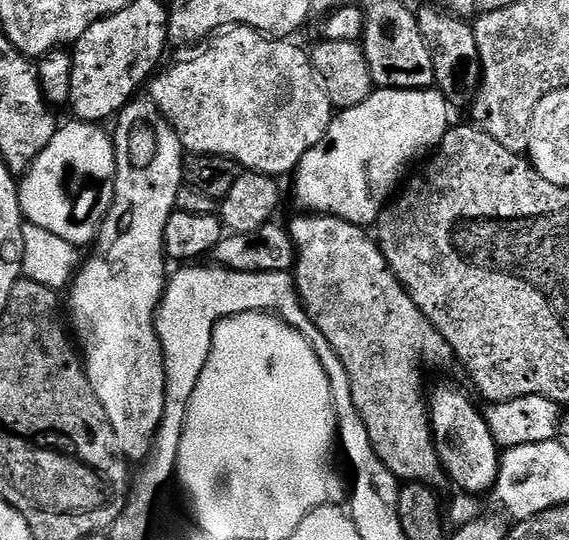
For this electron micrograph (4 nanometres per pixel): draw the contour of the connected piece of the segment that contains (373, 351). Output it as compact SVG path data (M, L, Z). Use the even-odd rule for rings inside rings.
M316 214L300 215L301 216L295 217L294 220L290 222L290 224L287 224L287 231L291 239L293 239L293 246L295 249L295 263L291 269L291 276L294 276L294 278L292 277L292 279L295 281L295 291L298 297L300 297L300 299L303 301L303 306L305 302L306 314L309 315L311 319L313 319L314 326L317 327L319 331L321 331L318 333L320 333L323 339L327 341L330 346L333 347L333 349L335 350L335 354L340 358L340 360L343 362L343 366L347 370L347 374L349 375L349 381L351 382L351 398L355 402L355 410L358 414L361 415L361 417L363 418L363 422L367 426L367 434L371 438L371 446L375 450L375 454L383 462L383 466L385 468L388 468L389 471L397 477L398 481L412 482L415 484L428 484L429 487L434 490L441 490L441 487L443 487L444 484L447 484L447 473L445 471L445 466L441 463L441 459L439 458L439 454L437 453L437 443L433 440L433 426L429 418L429 406L427 403L427 388L425 392L424 386L421 385L421 363L423 363L424 360L426 360L426 362L429 364L445 364L448 362L449 359L452 361L455 356L453 353L453 347L451 347L450 344L445 341L445 339L443 338L443 334L437 329L437 327L435 327L432 322L430 322L430 320L427 319L427 317L421 313L421 311L419 310L419 306L415 306L415 302L413 301L413 299L411 299L408 292L406 292L405 287L403 287L402 284L398 282L397 276L394 274L394 272L391 271L391 269L389 269L389 264L387 261L385 261L385 256L381 252L380 244L377 243L376 239L374 239L374 237L370 235L370 233L369 236L367 233L365 233L368 231L366 231L366 229L362 227L362 225L352 224L351 222L347 222L346 220L341 220L337 216L318 216Z

